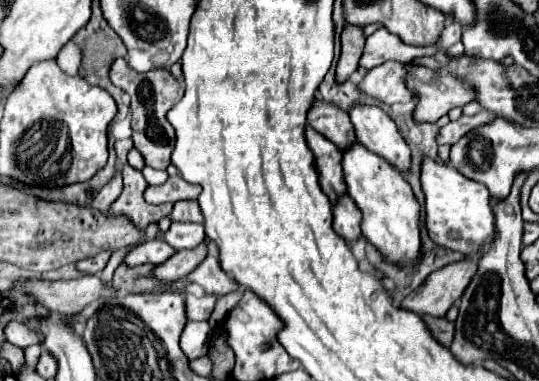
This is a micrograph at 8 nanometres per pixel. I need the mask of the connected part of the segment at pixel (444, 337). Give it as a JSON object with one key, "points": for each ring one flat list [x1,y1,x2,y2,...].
{"points":[[424,315,424,323,440,345,450,347,452,337,454,337,454,323,446,321,444,317,430,317,430,315]]}

